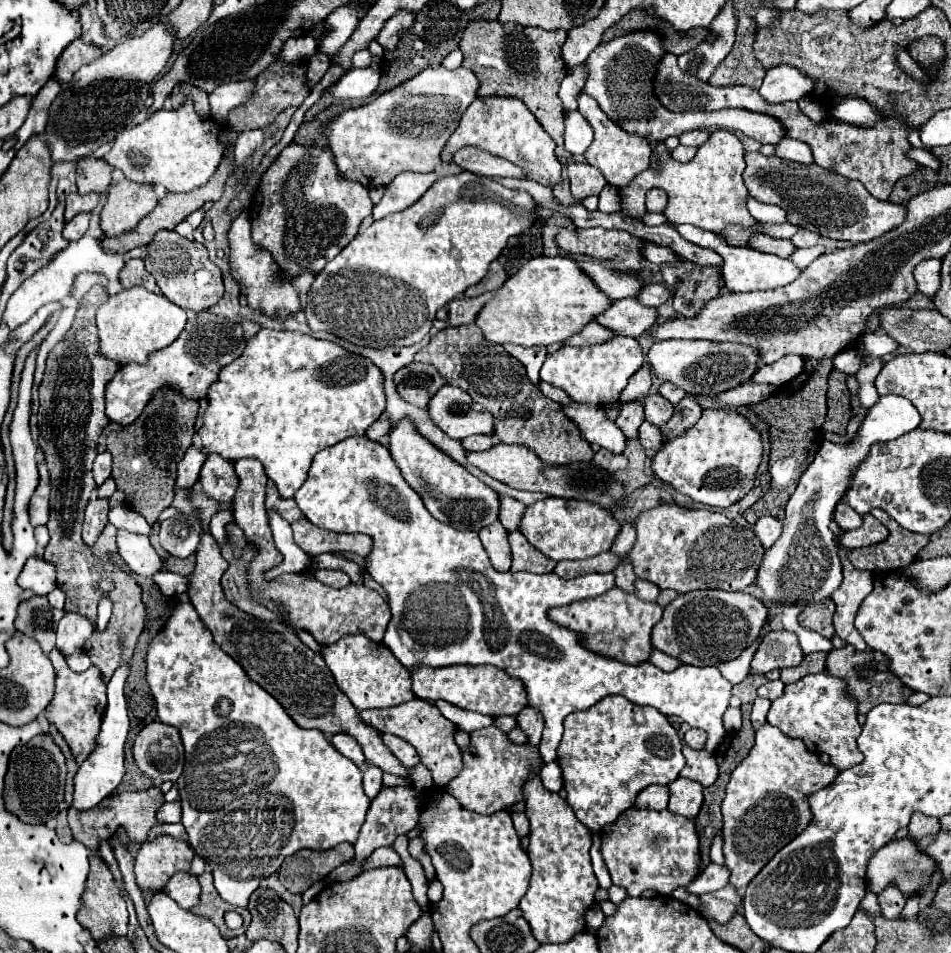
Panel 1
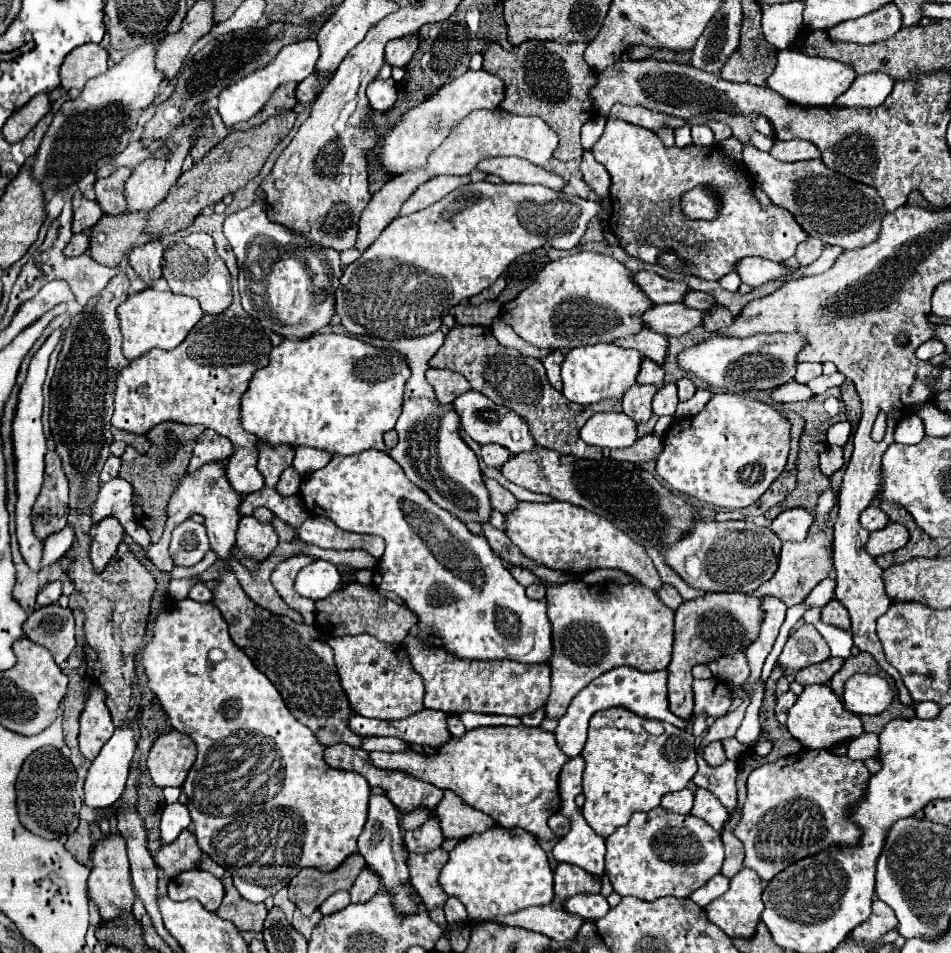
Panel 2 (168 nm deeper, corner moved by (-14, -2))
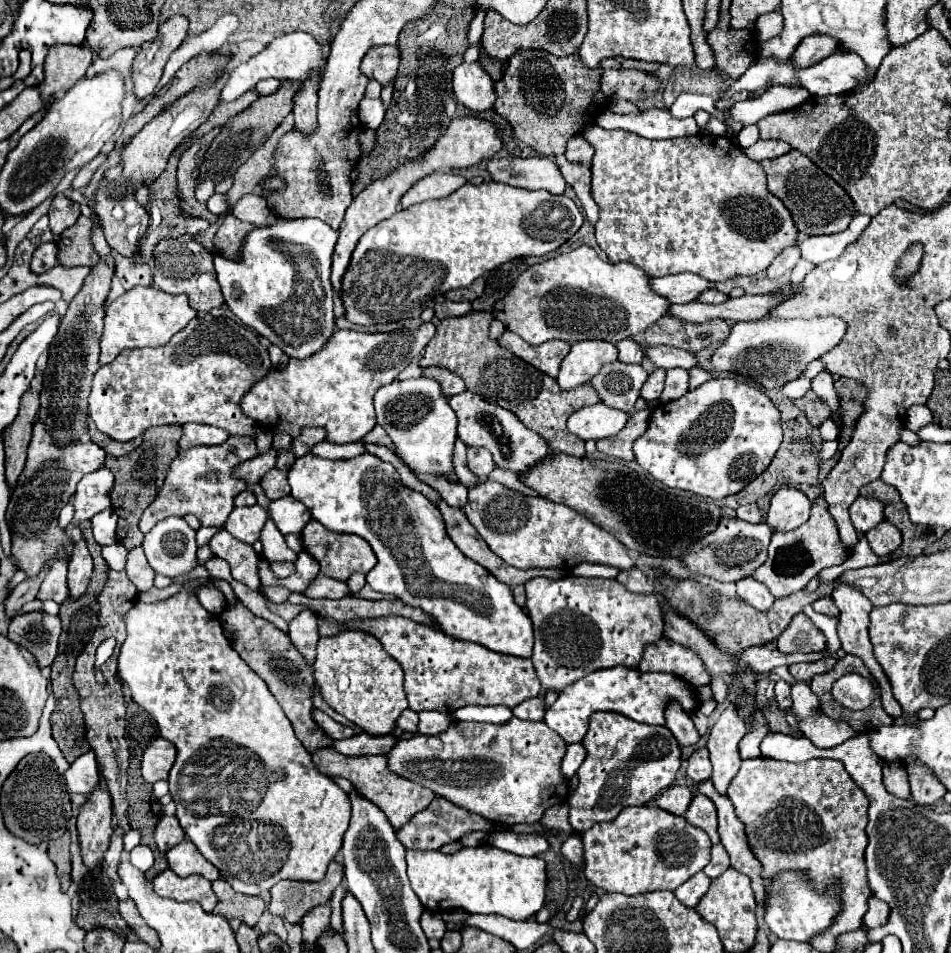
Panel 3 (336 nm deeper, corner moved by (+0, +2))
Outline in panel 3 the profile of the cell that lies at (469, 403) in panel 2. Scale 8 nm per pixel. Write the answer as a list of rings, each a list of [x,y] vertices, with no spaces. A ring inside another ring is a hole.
[[[464,391],[464,393],[450,397],[450,407],[454,409],[454,413],[458,417],[458,437],[470,447],[488,449],[494,457],[496,467],[522,475],[530,467],[538,465],[540,461],[544,461],[552,455],[548,441],[544,437],[540,437],[536,431],[530,431],[514,413],[480,399],[476,393]]]

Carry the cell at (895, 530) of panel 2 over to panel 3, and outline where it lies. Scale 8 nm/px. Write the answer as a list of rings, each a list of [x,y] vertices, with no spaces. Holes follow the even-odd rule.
[[[882,521],[878,527],[870,529],[866,533],[866,537],[876,555],[888,555],[888,553],[896,551],[902,543],[902,533],[888,521]]]

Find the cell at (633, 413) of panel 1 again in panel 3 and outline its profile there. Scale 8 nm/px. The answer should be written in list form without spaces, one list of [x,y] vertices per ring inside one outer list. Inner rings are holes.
[[[614,361],[602,365],[602,369],[590,379],[590,385],[608,407],[630,411],[640,397],[640,387],[646,379],[648,373],[642,365]]]

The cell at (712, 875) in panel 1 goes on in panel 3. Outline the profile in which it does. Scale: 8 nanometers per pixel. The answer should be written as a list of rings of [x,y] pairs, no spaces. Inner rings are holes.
[[[700,871],[700,873],[696,873],[694,877],[690,877],[690,879],[686,881],[686,885],[680,885],[680,887],[674,891],[674,895],[676,895],[684,905],[696,907],[698,901],[706,895],[708,885],[710,885],[710,879]]]

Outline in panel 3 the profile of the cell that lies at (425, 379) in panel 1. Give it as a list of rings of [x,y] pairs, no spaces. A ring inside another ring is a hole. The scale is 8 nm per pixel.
[[[426,367],[424,375],[432,377],[432,379],[438,379],[438,383],[442,385],[442,393],[446,397],[452,397],[452,395],[458,395],[458,393],[466,391],[466,385],[464,385],[462,377],[458,377],[456,373],[448,371],[444,367]]]

